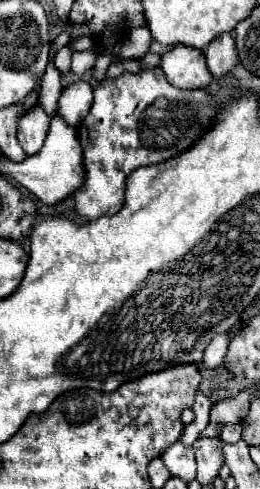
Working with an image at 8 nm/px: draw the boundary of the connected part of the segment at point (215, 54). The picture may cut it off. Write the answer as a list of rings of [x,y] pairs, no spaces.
[[[224,32],[218,38],[214,38],[208,44],[208,48],[206,48],[204,54],[206,54],[206,64],[208,64],[208,68],[210,68],[210,72],[214,76],[224,76],[238,62],[234,38],[232,38],[230,32]]]

